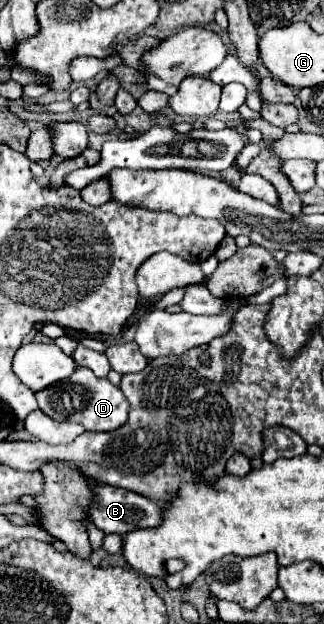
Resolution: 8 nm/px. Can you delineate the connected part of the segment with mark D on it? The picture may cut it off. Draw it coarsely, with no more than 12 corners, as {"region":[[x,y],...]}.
{"region":[[85,367],[35,393],[51,419],[113,431],[129,403]]}

